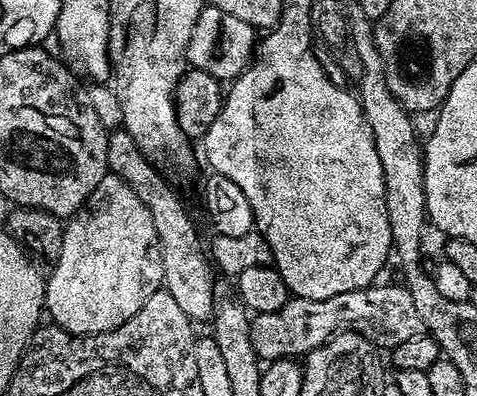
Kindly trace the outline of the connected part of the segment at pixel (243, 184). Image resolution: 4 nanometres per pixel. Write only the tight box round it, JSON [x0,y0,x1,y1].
[200,22,394,300]

